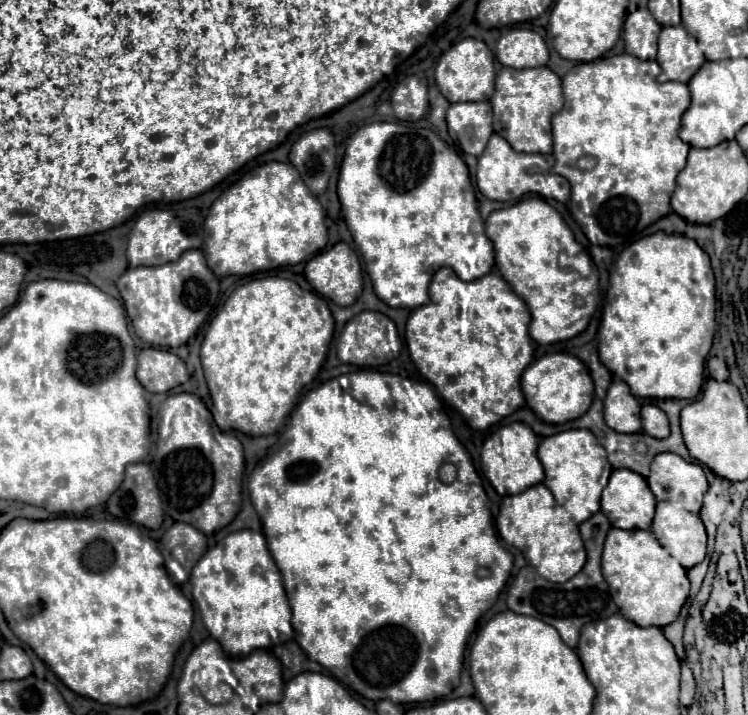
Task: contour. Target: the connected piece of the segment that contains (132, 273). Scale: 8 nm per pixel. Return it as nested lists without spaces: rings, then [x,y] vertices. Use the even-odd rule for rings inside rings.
[[[198,249],[186,251],[174,263],[166,263],[166,265],[158,265],[158,267],[130,267],[116,281],[116,287],[124,299],[124,307],[128,311],[130,321],[132,321],[134,333],[142,341],[156,345],[156,347],[180,347],[180,345],[184,345],[212,313],[216,299],[218,299],[218,289],[220,289],[216,275],[206,265],[204,253]]]

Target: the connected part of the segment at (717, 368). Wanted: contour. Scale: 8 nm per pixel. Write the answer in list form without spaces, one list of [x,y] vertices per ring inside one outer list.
[[[718,357],[708,359],[708,373],[710,373],[710,377],[716,379],[716,381],[726,381],[726,379],[728,379],[728,367],[726,367],[726,363],[724,363],[722,359],[718,359]]]

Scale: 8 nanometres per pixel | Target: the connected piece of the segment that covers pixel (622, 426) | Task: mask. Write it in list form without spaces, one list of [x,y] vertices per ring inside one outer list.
[[[614,381],[604,399],[604,421],[618,433],[638,433],[642,429],[640,403],[622,381]]]

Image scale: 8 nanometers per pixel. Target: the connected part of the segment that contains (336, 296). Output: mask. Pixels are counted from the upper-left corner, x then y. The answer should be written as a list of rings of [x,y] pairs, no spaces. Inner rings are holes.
[[[344,241],[336,243],[332,249],[322,251],[318,255],[314,255],[304,269],[304,275],[308,279],[308,283],[326,299],[334,301],[336,305],[352,305],[358,295],[362,293],[362,267],[360,267],[360,259],[354,253],[354,249],[350,245],[346,245]]]

